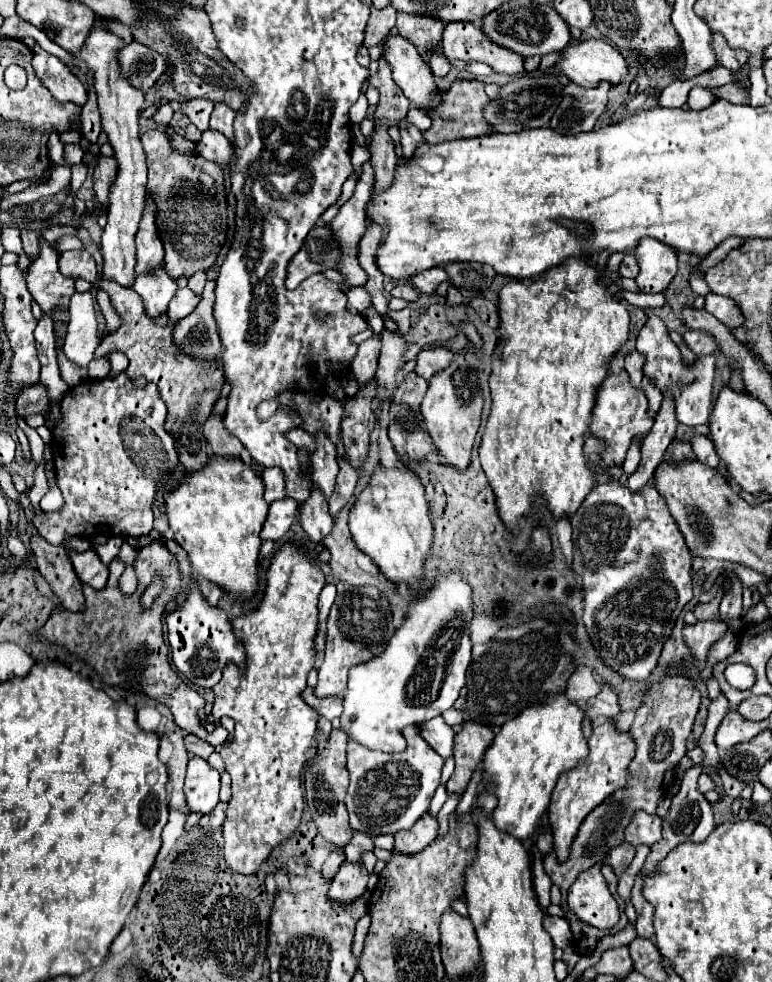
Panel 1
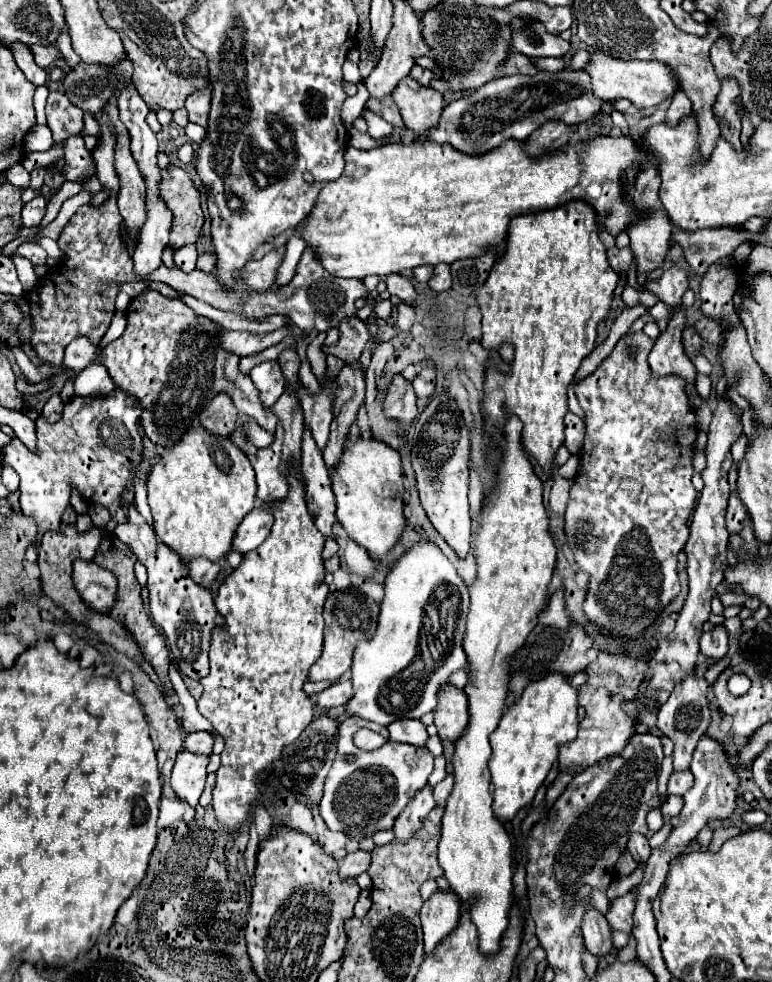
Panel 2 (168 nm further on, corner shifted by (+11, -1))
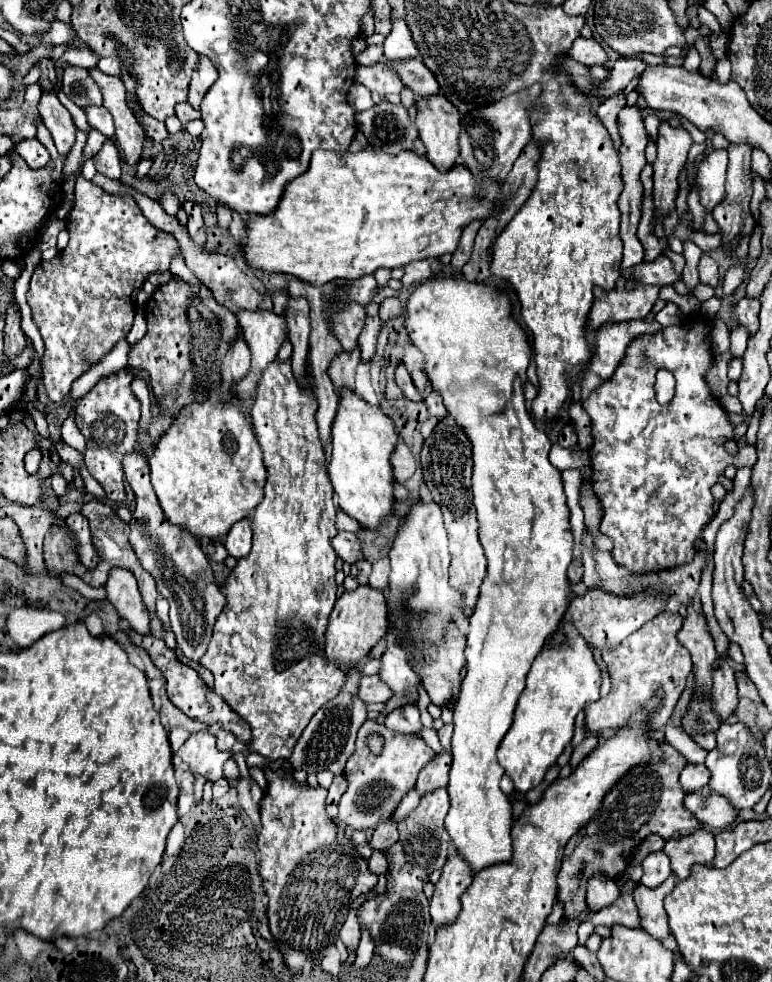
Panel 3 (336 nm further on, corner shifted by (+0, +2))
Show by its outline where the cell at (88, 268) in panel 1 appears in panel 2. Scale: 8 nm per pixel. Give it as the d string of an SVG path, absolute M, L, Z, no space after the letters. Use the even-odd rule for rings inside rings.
M146 291L130 301L128 327L116 341L98 349L86 337L78 337L66 347L60 367L42 365L40 379L46 381L56 371L80 373L92 361L98 361L122 391L130 391L140 401L144 409L144 415L140 415L142 427L148 439L162 447L176 443L188 427L198 427L200 411L222 391L236 401L240 413L248 413L260 427L274 433L278 417L270 409L264 409L256 385L238 369L240 357L220 347L222 331L218 323L196 315L182 301L168 299L158 291Z

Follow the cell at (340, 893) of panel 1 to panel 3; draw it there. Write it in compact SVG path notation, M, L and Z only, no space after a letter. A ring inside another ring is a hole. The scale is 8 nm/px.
M383 822L375 828L373 838L369 842L373 852L383 852L387 854L387 850L397 842L397 826L393 822Z

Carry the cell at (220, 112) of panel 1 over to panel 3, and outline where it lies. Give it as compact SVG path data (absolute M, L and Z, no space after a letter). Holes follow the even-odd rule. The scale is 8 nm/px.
M199 56L199 68L195 70L193 78L191 78L191 86L189 86L189 104L199 110L203 96L207 94L207 90L213 86L213 82L217 80L217 70L211 64L211 60L207 60L207 56Z

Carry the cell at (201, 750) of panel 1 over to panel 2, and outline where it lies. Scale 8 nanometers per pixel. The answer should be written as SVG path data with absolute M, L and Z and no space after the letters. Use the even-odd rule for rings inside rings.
M196 731L196 733L190 733L184 741L184 747L192 753L204 753L204 755L210 755L212 753L212 735L210 733L204 733L204 731Z

